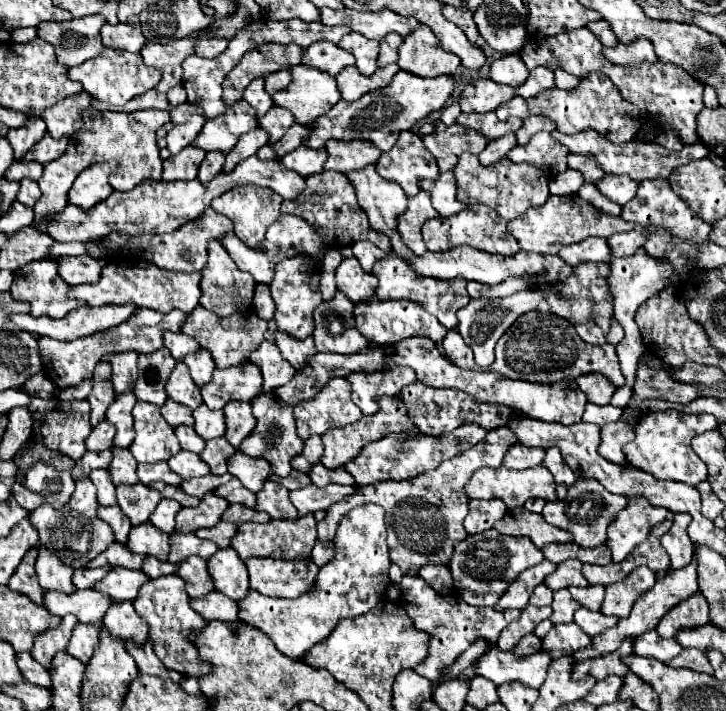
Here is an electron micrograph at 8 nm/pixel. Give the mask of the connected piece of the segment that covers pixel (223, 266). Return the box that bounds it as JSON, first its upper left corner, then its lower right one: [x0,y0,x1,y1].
[200,239,256,317]

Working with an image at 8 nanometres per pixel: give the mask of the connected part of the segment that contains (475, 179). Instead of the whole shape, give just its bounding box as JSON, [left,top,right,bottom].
[454,153,550,221]

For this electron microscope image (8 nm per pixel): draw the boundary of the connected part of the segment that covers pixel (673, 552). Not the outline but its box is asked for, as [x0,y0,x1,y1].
[662,513,694,569]

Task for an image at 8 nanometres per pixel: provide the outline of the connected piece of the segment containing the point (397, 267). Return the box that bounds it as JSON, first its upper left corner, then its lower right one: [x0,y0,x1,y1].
[372,251,470,329]

